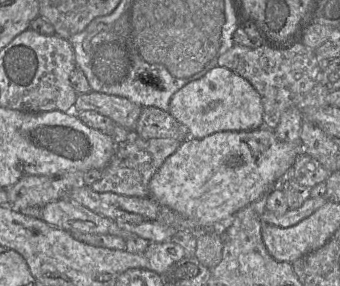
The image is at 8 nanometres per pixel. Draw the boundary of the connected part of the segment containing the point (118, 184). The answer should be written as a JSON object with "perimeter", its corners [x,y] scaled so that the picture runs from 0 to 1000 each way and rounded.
{"perimeter":[[[391,455],[359,462],[341,493],[329,556],[303,591],[300,622],[262,654],[288,675],[329,671],[385,689],[441,689],[438,636],[447,615],[532,500],[500,483],[421,486]]]}

